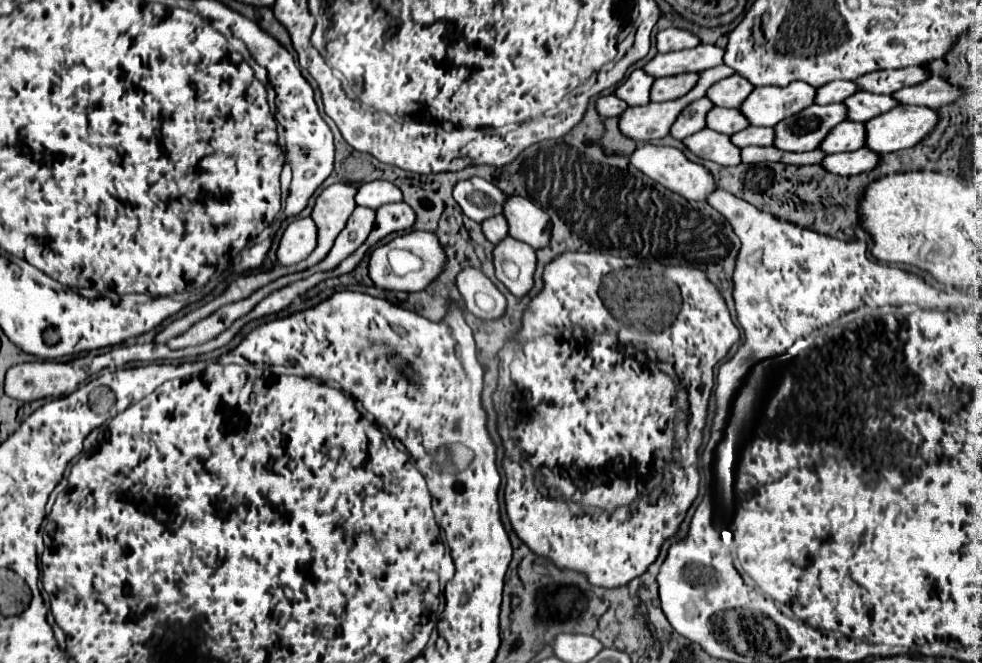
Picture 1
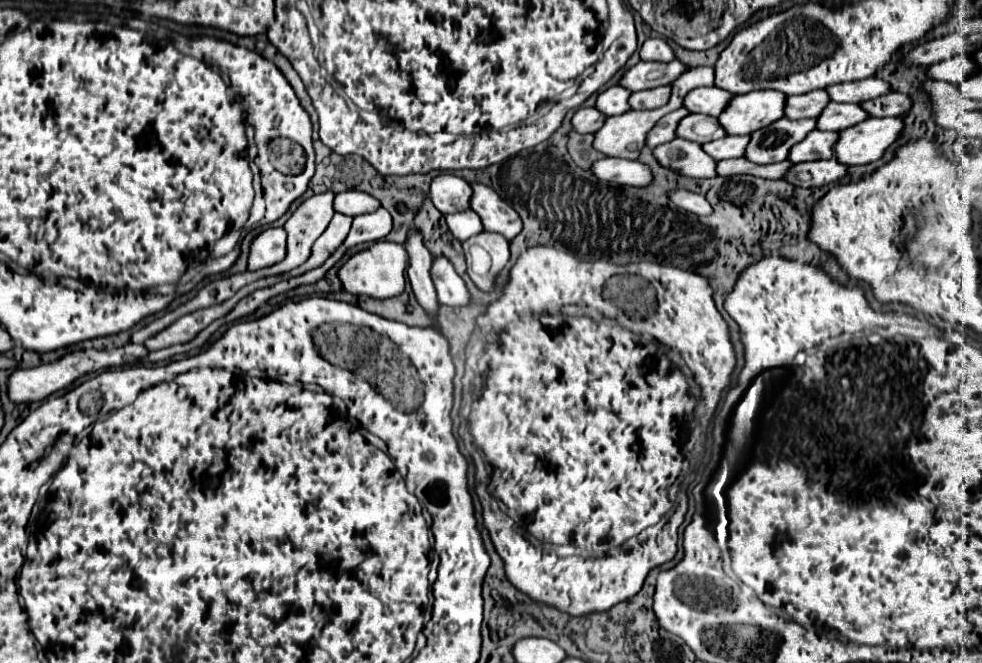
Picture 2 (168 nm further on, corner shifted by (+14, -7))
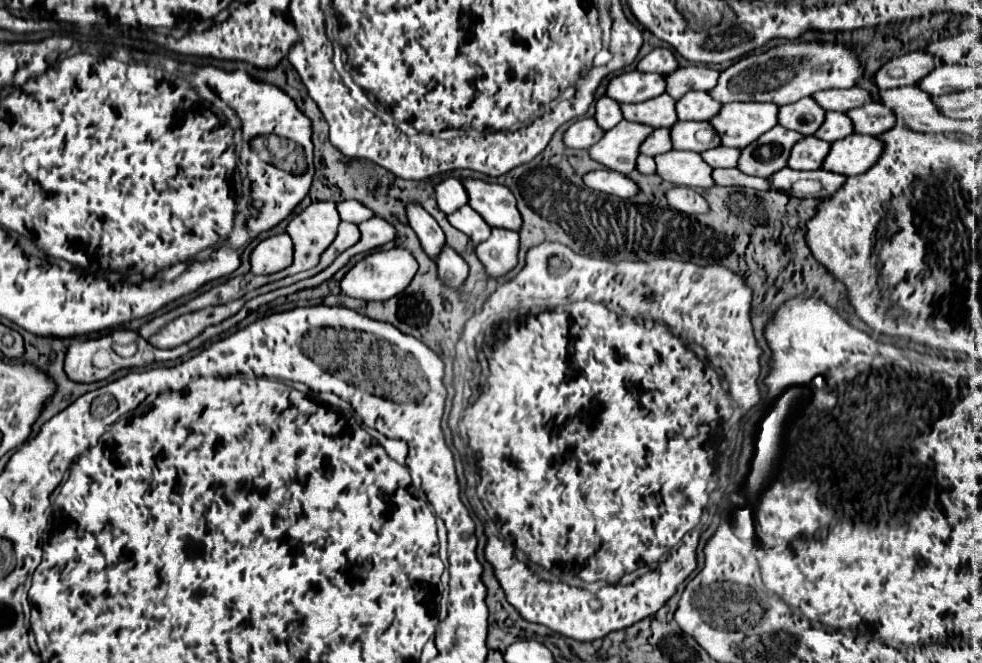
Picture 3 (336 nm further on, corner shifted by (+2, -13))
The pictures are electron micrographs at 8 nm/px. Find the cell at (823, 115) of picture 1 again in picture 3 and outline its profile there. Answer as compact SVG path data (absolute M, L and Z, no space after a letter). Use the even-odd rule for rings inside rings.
M775 126L761 134L753 144L741 148L737 168L749 176L767 178L787 166L789 152L799 138L803 136L783 126Z

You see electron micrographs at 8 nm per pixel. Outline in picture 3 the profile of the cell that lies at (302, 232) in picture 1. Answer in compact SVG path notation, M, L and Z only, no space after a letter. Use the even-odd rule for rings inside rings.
M287 234L265 238L251 252L253 274L273 274L285 270L293 262L293 242Z

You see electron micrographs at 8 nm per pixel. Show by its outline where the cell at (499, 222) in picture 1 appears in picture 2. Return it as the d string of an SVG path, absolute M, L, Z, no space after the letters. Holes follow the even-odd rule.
M467 210L467 212L461 212L461 214L449 214L445 218L447 218L447 226L449 226L451 234L461 242L483 230L481 218L473 210Z

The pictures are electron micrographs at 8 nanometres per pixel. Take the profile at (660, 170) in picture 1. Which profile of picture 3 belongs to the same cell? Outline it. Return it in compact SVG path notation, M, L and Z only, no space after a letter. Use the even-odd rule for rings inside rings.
M607 168L587 172L583 176L583 182L591 190L611 194L611 196L617 196L617 198L631 198L633 192L637 192L637 184L631 178L627 178L625 174L607 170Z

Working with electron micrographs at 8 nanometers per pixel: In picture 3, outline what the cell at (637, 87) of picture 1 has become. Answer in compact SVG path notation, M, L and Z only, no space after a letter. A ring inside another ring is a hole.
M607 96L599 98L595 102L595 122L599 124L599 128L603 128L605 132L611 130L613 126L617 126L621 122L621 110L619 104L613 104L613 100L609 100Z

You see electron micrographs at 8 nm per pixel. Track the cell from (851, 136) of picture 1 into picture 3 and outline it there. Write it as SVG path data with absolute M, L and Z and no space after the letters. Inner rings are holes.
M815 136L801 138L787 160L787 166L793 170L817 170L821 168L831 144L825 144L823 140L817 140Z

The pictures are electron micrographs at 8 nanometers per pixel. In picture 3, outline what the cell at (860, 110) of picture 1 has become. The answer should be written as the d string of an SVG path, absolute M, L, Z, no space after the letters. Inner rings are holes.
M827 112L821 128L813 136L833 144L835 140L841 140L841 138L821 138L821 136L843 136L845 138L849 134L853 134L853 124L849 124L849 118L843 112Z

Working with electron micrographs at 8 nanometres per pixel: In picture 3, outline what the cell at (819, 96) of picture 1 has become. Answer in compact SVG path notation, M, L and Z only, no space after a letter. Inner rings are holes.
M805 98L805 100L797 100L797 104L787 104L787 106L779 106L777 112L777 122L783 128L795 130L803 136L813 134L825 118L825 110L817 108L813 98Z

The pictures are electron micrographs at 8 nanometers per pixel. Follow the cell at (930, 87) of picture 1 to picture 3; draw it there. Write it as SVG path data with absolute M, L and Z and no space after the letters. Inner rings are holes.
M867 102L861 108L853 108L845 114L849 116L855 134L879 136L897 124L897 120L893 120L893 116L889 116L889 112L885 112L885 108L881 108L877 102Z

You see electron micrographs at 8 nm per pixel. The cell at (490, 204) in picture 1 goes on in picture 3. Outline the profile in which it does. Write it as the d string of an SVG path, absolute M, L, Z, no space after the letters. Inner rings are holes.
M453 176L445 178L443 182L439 182L435 186L435 196L437 196L439 208L445 214L453 214L455 210L459 210L461 206L467 204L467 192L465 192L461 180L457 180Z

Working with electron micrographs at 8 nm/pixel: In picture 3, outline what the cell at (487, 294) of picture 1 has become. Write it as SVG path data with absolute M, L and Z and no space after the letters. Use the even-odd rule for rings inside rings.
M443 244L441 252L437 254L437 266L439 266L439 278L441 278L441 270L443 270L443 282L447 286L453 286L453 288L459 288L467 274L469 274L469 268L467 268L467 262L447 244Z

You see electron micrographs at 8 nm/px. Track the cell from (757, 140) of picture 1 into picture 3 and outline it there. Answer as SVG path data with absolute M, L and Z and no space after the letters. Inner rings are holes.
M717 146L717 148L701 152L701 158L711 168L735 168L737 166L737 156L739 156L737 148L725 148L725 146Z

